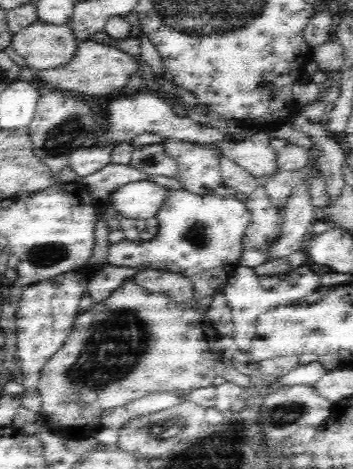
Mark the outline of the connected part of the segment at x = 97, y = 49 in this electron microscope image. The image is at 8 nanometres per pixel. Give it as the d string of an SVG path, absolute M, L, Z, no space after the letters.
M84 40L78 45L78 52L69 64L38 72L38 78L44 84L52 86L54 91L62 90L62 92L72 92L72 94L83 92L87 96L112 96L116 90L123 90L124 86L130 82L130 78L140 72L141 66L138 62L140 58L126 54L112 45L90 40Z

